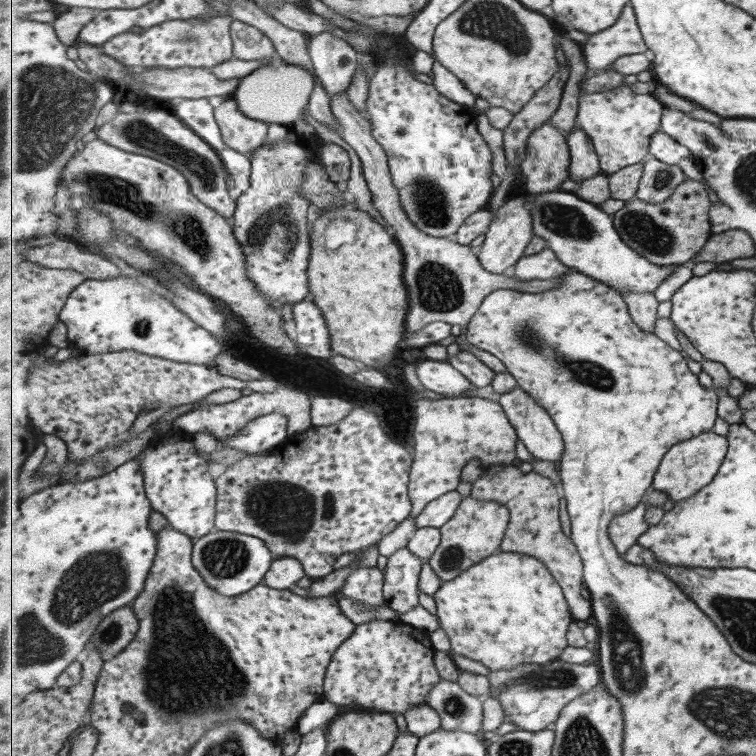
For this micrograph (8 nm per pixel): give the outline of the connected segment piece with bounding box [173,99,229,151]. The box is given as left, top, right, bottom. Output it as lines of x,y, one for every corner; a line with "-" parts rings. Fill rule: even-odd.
187,99
177,104
174,114
218,151
229,148
216,121
216,109
207,99

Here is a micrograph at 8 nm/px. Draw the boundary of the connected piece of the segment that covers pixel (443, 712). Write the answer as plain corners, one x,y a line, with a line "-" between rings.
442,680
427,695
426,704
441,715
443,729
469,732
481,737
484,699
469,694
460,683

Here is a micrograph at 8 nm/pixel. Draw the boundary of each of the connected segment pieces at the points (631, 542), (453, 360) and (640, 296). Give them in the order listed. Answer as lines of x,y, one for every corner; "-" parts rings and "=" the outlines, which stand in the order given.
639,503
629,512
624,512
613,519
608,532
622,555
627,554
638,543
639,537
650,528
646,521
646,507
647,504
=
459,350
456,355
449,357
448,361
469,378
476,388
485,388
495,381
496,372
469,351
=
621,293
627,301
629,312
632,314
633,321
641,326
645,332
655,333
657,327
657,310
659,300
653,293

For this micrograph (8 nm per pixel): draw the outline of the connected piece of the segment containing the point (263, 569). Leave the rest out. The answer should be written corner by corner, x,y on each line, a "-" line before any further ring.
217,530
197,539
192,552
192,563
201,576
213,590
225,596
244,595
258,584
263,584
274,559
274,554
261,537

